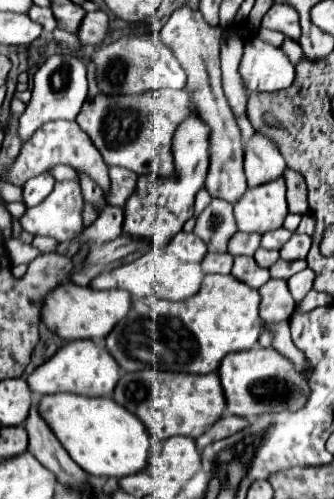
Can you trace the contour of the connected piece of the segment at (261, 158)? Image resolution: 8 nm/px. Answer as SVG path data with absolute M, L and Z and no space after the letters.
M254 134L246 144L244 154L244 174L248 180L248 188L256 188L280 178L286 170L286 162L282 154L264 138L262 134Z

